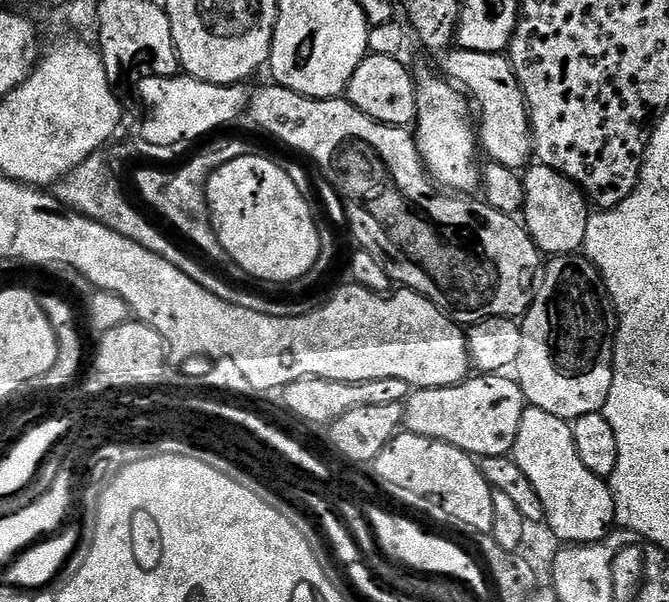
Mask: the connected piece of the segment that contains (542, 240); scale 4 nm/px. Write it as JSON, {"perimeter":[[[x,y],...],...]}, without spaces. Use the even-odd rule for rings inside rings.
{"perimeter":[[[539,162],[533,163],[523,173],[524,210],[522,223],[541,253],[553,256],[571,256],[584,247],[586,222],[590,204],[579,186],[558,170]]]}

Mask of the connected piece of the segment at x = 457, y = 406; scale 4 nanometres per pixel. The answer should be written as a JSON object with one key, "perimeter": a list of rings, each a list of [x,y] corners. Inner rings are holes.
{"perimeter":[[[476,374],[463,384],[446,386],[445,388],[418,388],[409,391],[404,405],[403,427],[414,434],[422,434],[422,438],[434,438],[438,442],[446,442],[458,450],[468,453],[473,458],[485,456],[509,455],[518,438],[518,422],[522,422],[522,414],[526,401],[519,384],[508,374]]]}

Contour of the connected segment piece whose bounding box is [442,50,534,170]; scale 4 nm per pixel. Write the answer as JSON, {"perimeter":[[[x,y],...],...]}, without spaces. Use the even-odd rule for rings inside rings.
{"perimeter":[[[449,50],[443,53],[442,60],[444,60],[443,75],[449,81],[459,85],[471,97],[474,104],[474,99],[476,99],[476,104],[480,107],[480,116],[478,112],[478,140],[483,151],[484,148],[488,151],[487,159],[507,168],[527,169],[534,156],[532,151],[532,120],[528,117],[528,104],[524,100],[524,92],[520,89],[520,83],[512,69],[511,60],[508,59],[507,55],[495,52],[466,52],[463,50]]]}

